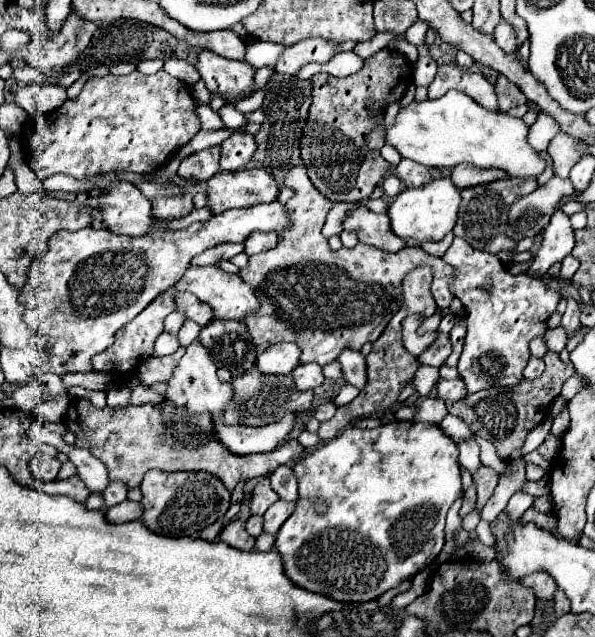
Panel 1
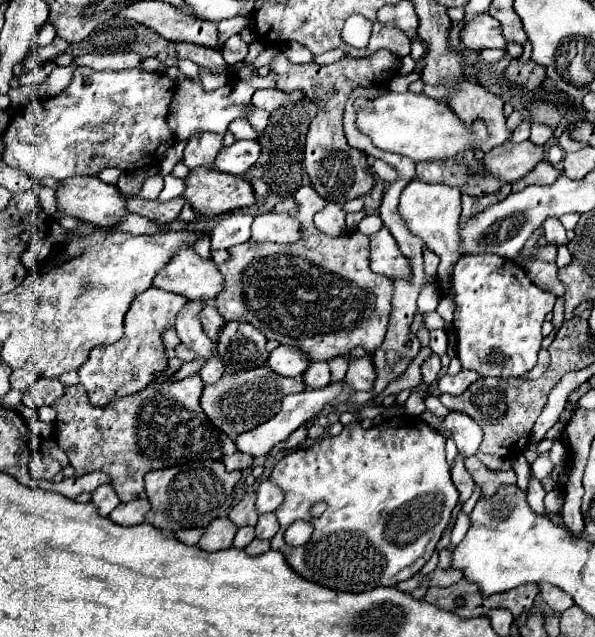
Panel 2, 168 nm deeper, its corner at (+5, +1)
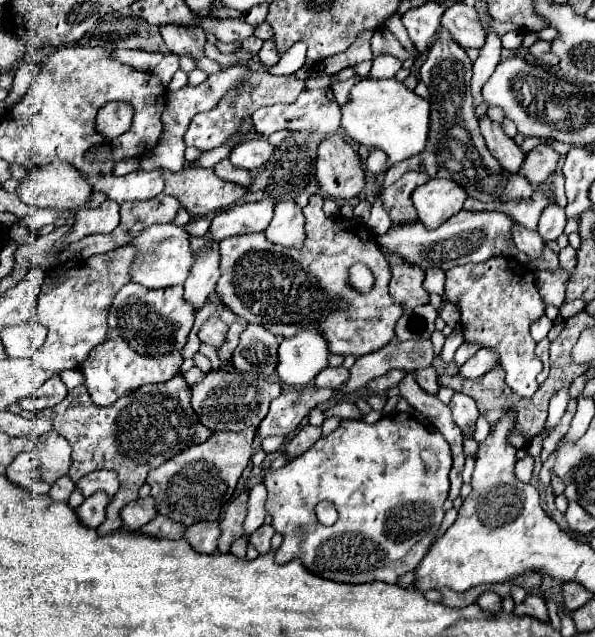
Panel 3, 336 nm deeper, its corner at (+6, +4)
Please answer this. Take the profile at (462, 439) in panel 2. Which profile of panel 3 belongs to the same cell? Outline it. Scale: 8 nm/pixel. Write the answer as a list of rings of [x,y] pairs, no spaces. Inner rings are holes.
[[[455,392],[451,402],[449,402],[449,408],[451,408],[451,414],[453,414],[453,422],[465,430],[465,438],[471,436],[471,430],[473,430],[473,424],[479,416],[479,410],[477,410],[477,404],[471,396],[467,394],[461,394],[461,392]]]

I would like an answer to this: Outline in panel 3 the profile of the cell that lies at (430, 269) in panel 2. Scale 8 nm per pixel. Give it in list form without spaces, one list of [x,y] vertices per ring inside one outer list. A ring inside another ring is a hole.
[[[439,268],[427,270],[423,286],[425,286],[425,290],[427,290],[429,294],[439,294],[439,296],[443,296],[443,290],[445,290],[445,272],[439,270]]]

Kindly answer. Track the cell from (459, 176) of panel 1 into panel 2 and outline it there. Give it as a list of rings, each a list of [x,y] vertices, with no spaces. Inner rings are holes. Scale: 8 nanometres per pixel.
[[[506,141],[504,145],[498,145],[490,153],[486,153],[480,163],[488,175],[500,179],[502,183],[512,183],[532,171],[534,165],[542,159],[544,147],[538,147],[532,141]]]

